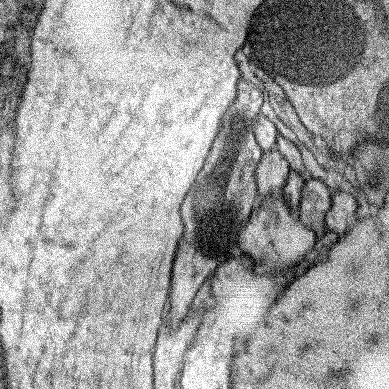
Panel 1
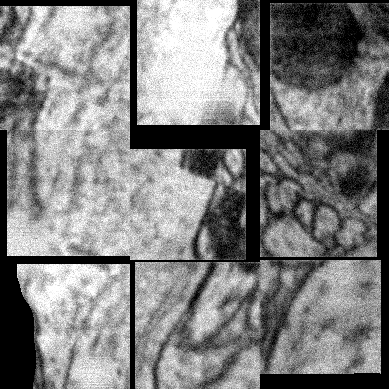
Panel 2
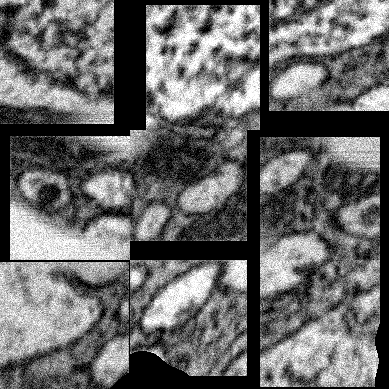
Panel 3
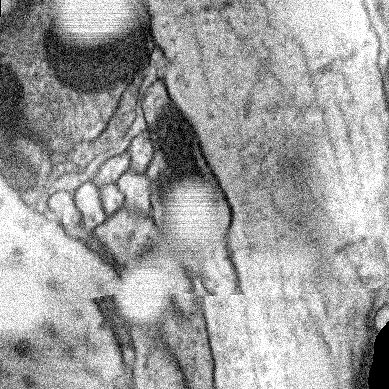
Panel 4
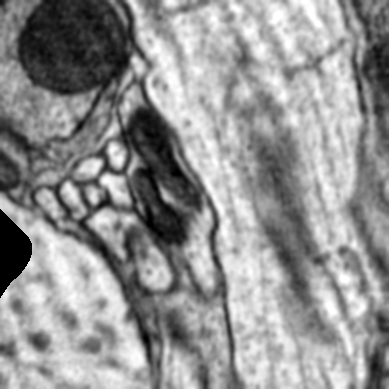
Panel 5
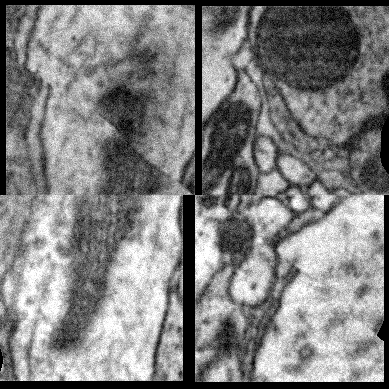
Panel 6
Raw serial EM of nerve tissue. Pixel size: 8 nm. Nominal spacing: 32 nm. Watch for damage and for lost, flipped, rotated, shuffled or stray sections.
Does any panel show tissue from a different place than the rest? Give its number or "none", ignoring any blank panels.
3

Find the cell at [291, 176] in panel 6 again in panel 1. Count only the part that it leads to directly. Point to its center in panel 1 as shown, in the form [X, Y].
[293, 157]

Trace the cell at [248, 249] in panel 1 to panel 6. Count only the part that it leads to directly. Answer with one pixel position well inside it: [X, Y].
[269, 217]

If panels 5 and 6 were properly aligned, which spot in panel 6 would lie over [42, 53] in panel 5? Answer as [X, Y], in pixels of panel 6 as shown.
[336, 50]

